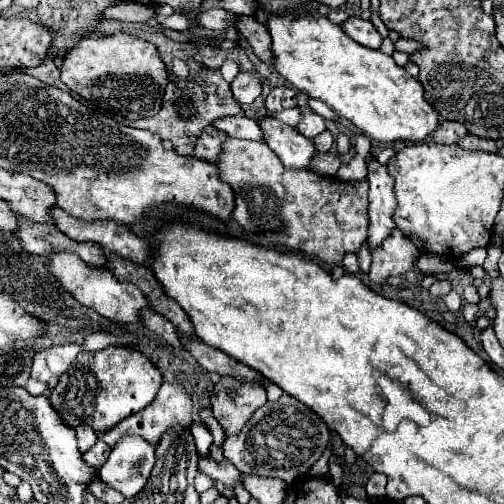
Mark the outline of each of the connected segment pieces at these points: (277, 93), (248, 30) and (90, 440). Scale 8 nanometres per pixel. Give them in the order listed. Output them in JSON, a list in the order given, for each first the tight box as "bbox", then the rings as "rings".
[{"bbox":[267,87,297,117],"rings":[[[275,87],[269,95],[267,95],[267,115],[271,117],[277,111],[283,109],[291,109],[297,107],[297,91],[291,87]]]},{"bbox":[235,15,273,67],"rings":[[[235,15],[235,29],[249,41],[255,55],[271,67],[273,65],[271,55],[269,55],[271,53],[271,37],[269,37],[267,27],[263,23],[259,23],[253,15]]]},{"bbox":[75,425,97,453],"rings":[[[79,425],[79,429],[75,429],[75,435],[77,435],[77,443],[79,443],[79,451],[81,453],[85,449],[89,449],[97,441],[95,431],[93,429],[87,429],[87,425]]]}]

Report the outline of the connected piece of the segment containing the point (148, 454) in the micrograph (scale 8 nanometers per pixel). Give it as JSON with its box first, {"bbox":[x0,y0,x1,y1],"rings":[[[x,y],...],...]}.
{"bbox":[99,437,155,497],"rings":[[[123,437],[111,447],[111,455],[99,469],[99,479],[123,497],[135,497],[155,465],[155,447],[143,437]]]}

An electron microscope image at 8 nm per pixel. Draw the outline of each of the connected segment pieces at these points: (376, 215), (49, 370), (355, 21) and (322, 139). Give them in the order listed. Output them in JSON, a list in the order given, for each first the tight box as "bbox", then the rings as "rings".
[{"bbox":[369,161,395,247],"rings":[[[379,161],[369,163],[369,247],[381,245],[385,237],[395,229],[393,211],[395,211],[395,191],[393,179],[387,173],[387,165]]]},{"bbox":[31,343,81,383],"rings":[[[75,343],[55,345],[39,351],[33,359],[31,377],[43,383],[47,383],[53,377],[61,377],[63,373],[67,373],[69,365],[75,361],[79,351],[81,351],[81,345],[75,345]]]},{"bbox":[343,17,383,49],"rings":[[[351,17],[345,25],[343,25],[345,33],[355,39],[357,43],[369,47],[369,49],[379,49],[381,47],[381,41],[383,37],[377,33],[375,25],[371,21],[363,21],[359,17]]]},{"bbox":[313,131,333,153],"rings":[[[323,131],[323,133],[319,133],[319,137],[313,137],[313,145],[315,145],[315,149],[317,149],[319,153],[331,151],[331,147],[333,147],[333,137],[331,137],[331,133],[329,133],[329,131]]]}]

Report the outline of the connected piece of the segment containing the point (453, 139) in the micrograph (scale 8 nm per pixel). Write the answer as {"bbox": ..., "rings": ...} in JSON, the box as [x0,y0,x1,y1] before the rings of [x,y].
{"bbox":[433,121,467,143],"rings":[[[441,121],[439,129],[435,129],[433,141],[435,143],[457,143],[459,137],[463,137],[467,129],[459,121]]]}

